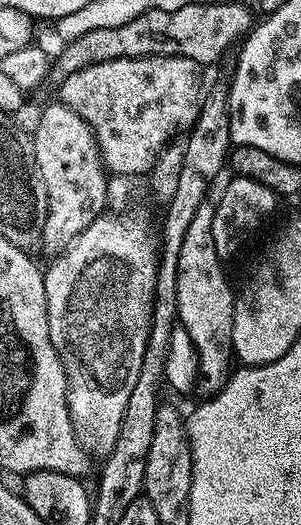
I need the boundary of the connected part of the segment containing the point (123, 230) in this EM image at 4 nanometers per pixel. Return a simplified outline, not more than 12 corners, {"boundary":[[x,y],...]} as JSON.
{"boundary":[[101,214],[44,270],[80,445],[114,448],[162,247]]}

